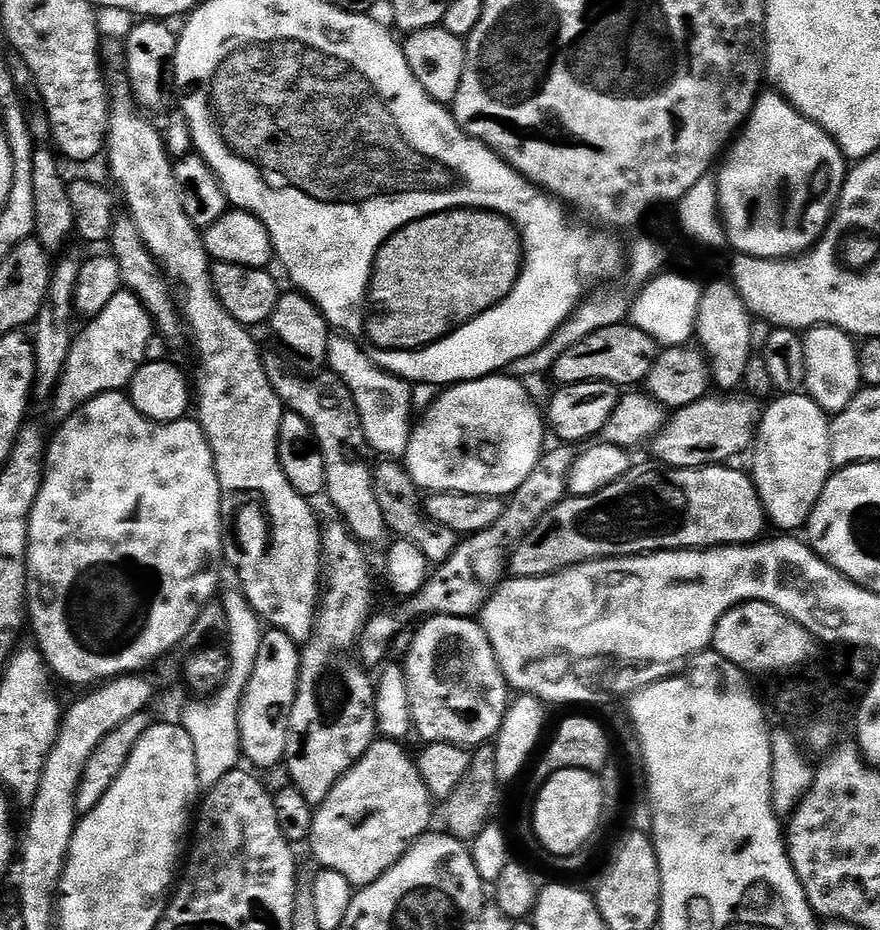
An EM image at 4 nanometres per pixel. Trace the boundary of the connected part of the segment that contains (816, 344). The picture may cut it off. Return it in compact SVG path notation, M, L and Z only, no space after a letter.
M809 328L803 337L806 354L806 392L825 413L846 410L862 387L860 353L853 337L840 328Z

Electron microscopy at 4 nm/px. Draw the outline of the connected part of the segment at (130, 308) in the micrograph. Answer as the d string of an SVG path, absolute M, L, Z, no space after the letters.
M127 290L120 291L106 306L106 310L89 324L92 325L72 341L68 364L58 389L59 395L73 396L77 405L85 404L104 392L123 389L131 382L138 367L138 360L132 356L143 357L147 340L154 335L152 315L140 303L135 292Z

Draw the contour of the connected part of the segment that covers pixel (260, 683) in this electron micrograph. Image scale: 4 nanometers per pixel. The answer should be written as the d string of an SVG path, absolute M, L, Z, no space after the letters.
M268 630L263 633L260 653L251 683L244 691L244 699L240 708L240 747L243 755L253 764L251 767L272 768L275 764L283 765L288 754L288 719L300 690L300 662L302 648L282 631Z

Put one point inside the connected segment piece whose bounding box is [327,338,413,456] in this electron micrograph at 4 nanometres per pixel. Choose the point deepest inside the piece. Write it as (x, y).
(384, 401)

